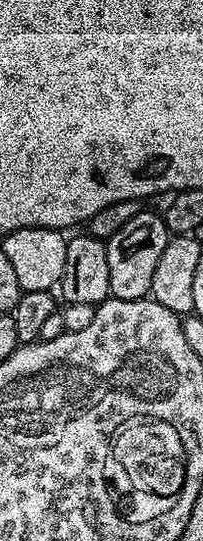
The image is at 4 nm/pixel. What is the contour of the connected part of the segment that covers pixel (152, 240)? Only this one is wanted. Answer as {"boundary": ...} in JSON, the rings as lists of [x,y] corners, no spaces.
{"boundary":[[[143,211],[109,237],[105,242],[105,250],[107,267],[111,267],[112,296],[128,301],[139,301],[149,297],[151,279],[155,275],[156,265],[159,264],[159,255],[163,255],[163,247],[167,247],[170,236],[165,218],[160,212]]]}

